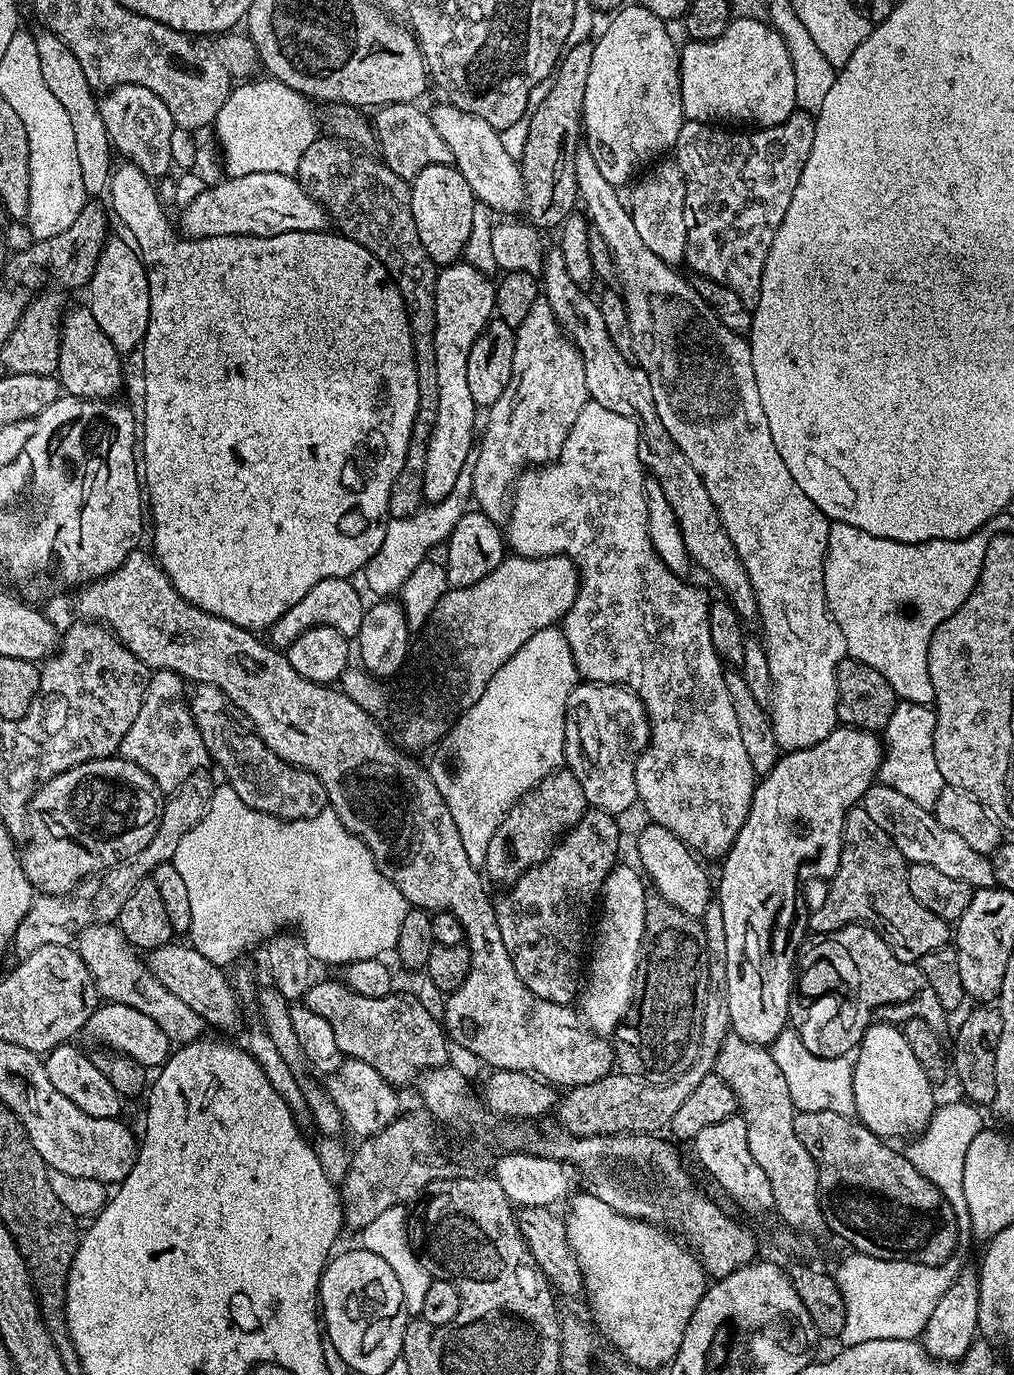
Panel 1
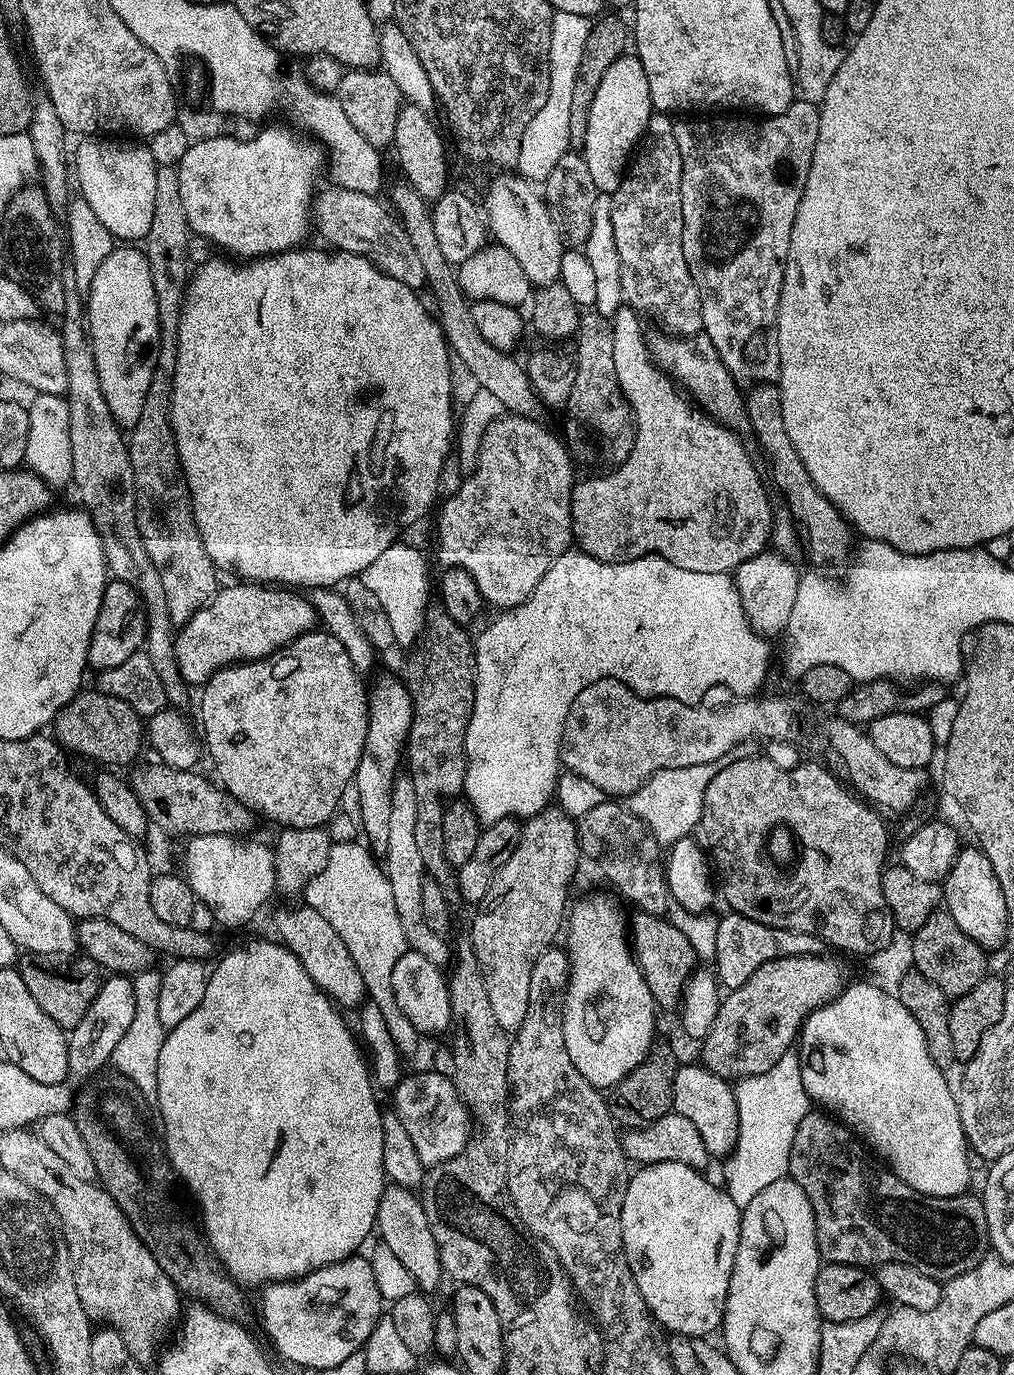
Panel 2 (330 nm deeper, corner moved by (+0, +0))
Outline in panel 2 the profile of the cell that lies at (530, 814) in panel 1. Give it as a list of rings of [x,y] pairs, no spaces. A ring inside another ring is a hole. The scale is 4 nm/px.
[[[556,806],[549,807],[537,816],[527,817],[520,829],[518,847],[496,871],[490,882],[490,890],[486,890],[486,898],[482,898],[475,909],[476,917],[472,920],[470,933],[472,949],[486,982],[486,994],[490,998],[494,1018],[506,1033],[515,1034],[522,1022],[526,1022],[526,1006],[530,1002],[530,974],[534,974],[534,962],[538,962],[541,954],[553,947],[555,940],[552,939],[559,932],[561,935],[565,927],[566,909],[570,904],[568,887],[572,884],[572,875],[576,872],[579,860],[582,860],[582,853],[573,817]]]

